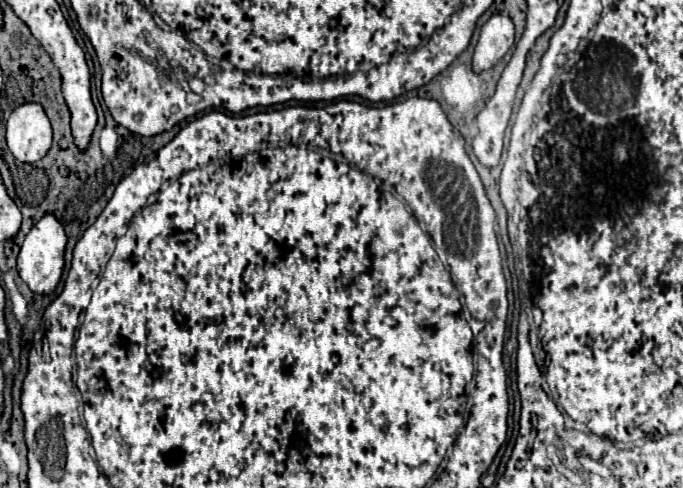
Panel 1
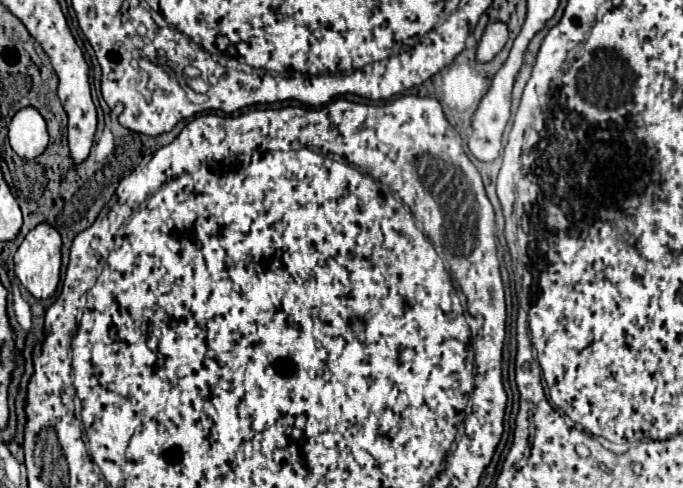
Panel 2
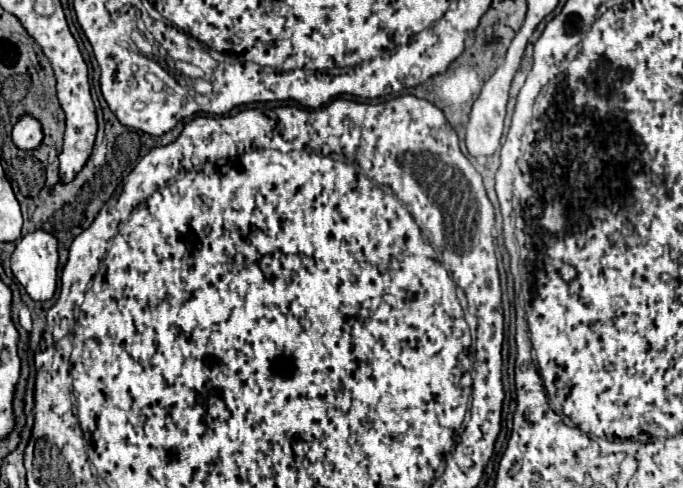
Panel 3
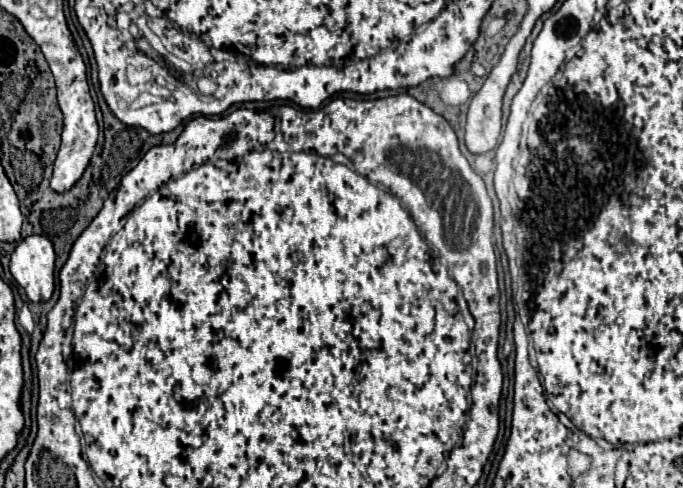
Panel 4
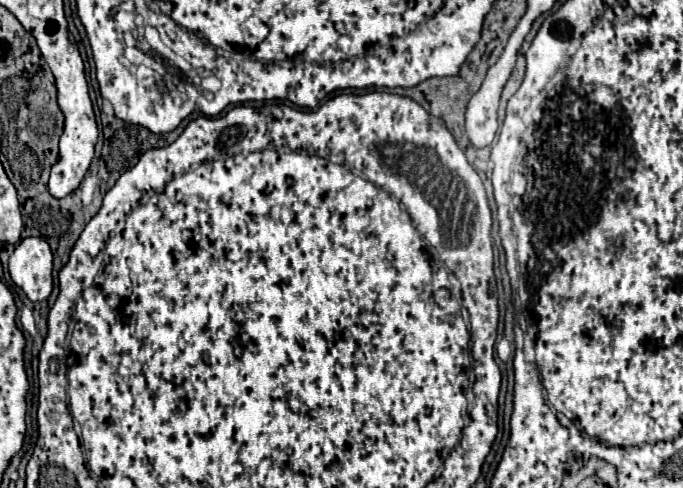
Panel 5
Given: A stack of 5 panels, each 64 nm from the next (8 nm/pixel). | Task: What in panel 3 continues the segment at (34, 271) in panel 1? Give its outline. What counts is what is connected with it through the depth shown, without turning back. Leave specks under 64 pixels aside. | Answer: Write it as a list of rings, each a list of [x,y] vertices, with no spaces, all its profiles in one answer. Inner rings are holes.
[[[44,230],[26,234],[12,254],[12,272],[32,300],[50,300],[58,282],[58,240]]]

